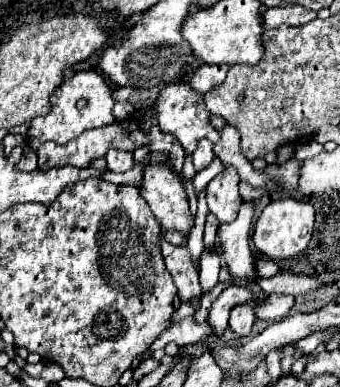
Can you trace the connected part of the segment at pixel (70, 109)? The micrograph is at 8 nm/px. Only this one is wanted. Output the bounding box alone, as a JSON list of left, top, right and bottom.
[27,70,115,148]

